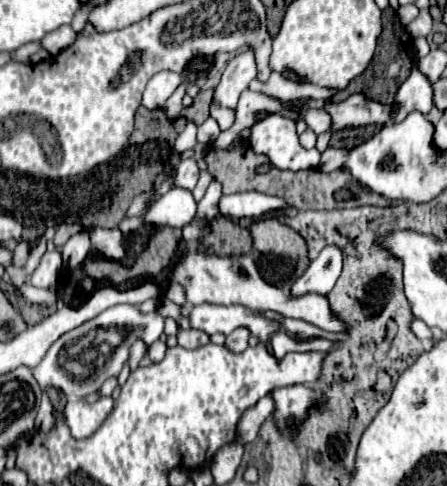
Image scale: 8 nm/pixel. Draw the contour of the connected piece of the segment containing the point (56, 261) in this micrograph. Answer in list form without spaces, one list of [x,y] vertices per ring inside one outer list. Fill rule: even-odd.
[[[60,250],[54,252],[46,252],[40,260],[40,264],[36,266],[36,270],[30,274],[30,284],[38,286],[38,288],[46,288],[50,284],[54,284],[58,280],[62,268],[62,254]]]

